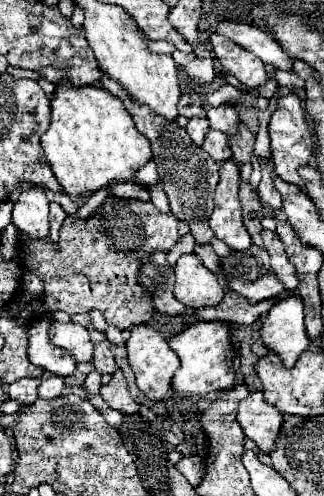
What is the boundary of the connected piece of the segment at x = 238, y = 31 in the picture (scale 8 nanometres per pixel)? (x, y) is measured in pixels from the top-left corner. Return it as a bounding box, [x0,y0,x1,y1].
[217,22,293,70]

